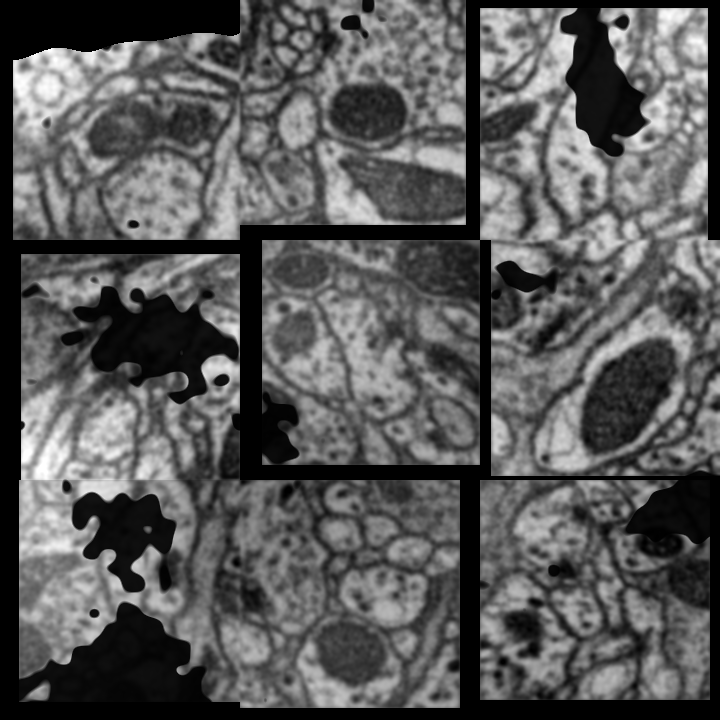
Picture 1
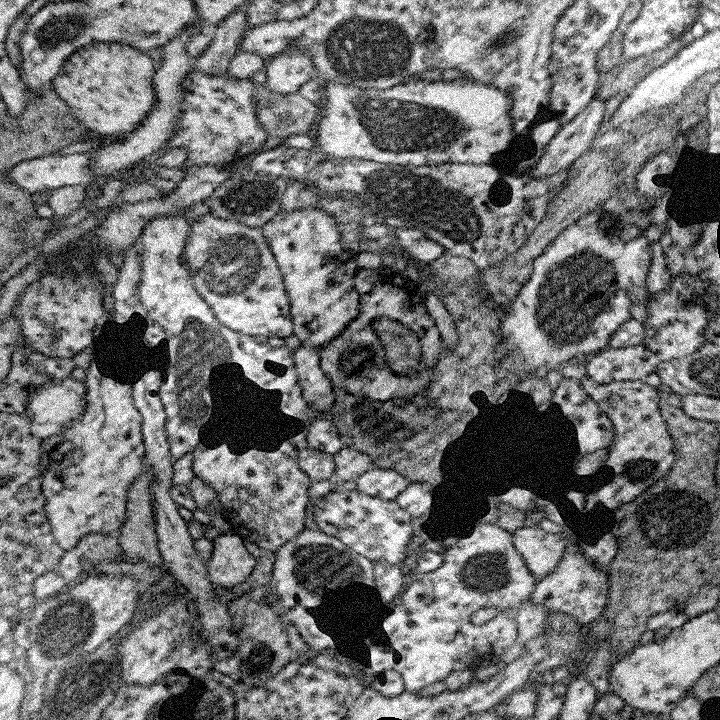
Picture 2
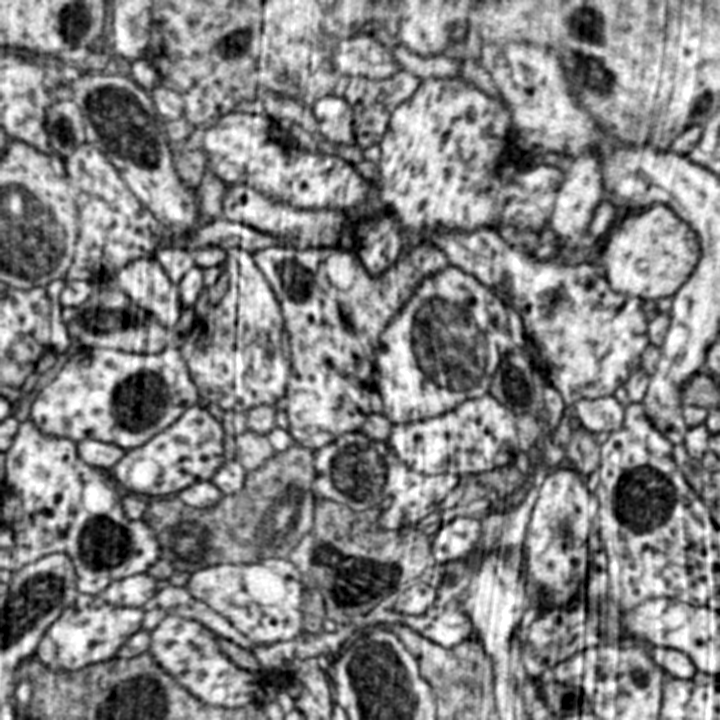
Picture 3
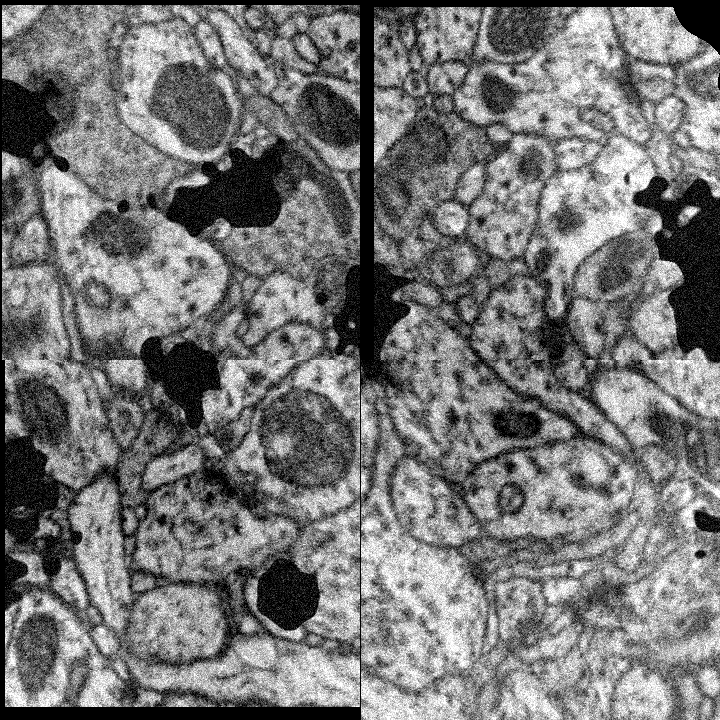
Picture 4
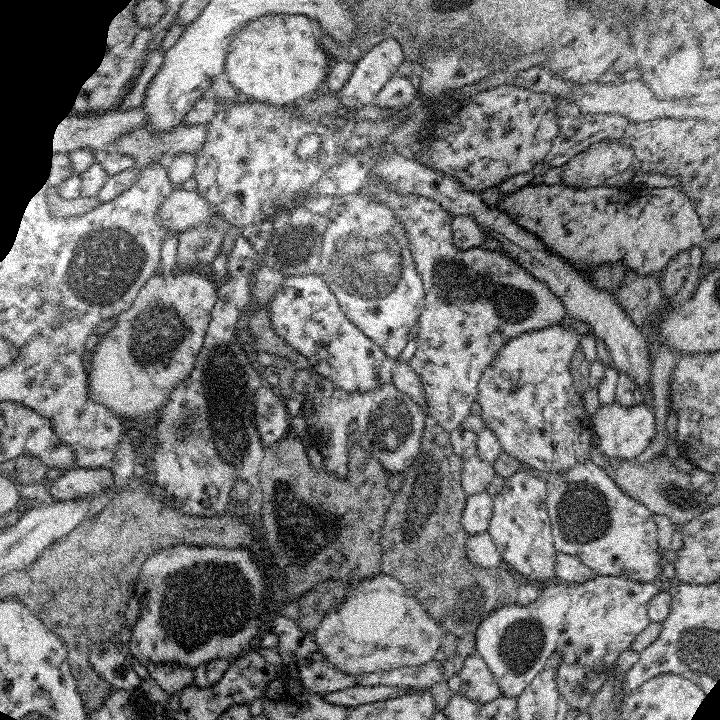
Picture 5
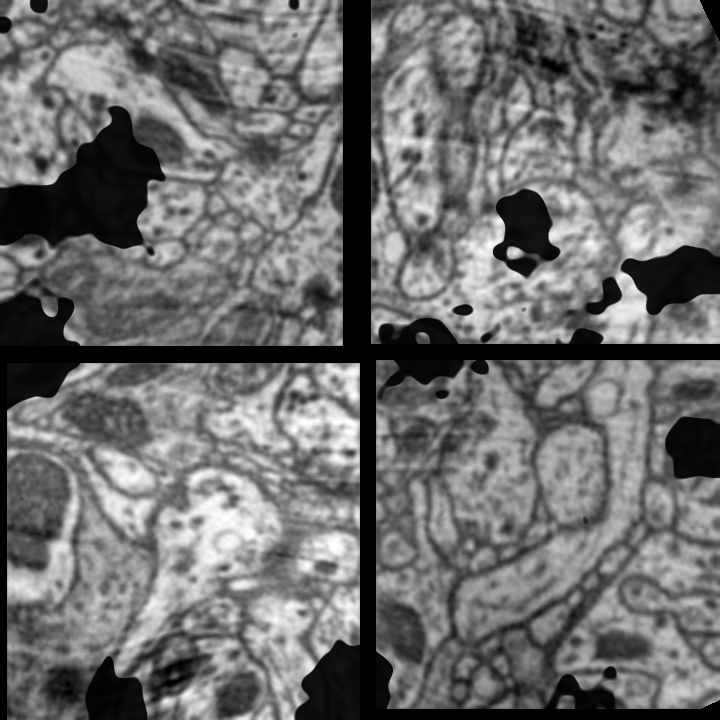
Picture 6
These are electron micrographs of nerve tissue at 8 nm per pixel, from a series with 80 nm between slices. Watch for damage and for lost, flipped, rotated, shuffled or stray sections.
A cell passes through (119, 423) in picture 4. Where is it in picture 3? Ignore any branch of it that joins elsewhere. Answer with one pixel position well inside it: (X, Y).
(582, 449)

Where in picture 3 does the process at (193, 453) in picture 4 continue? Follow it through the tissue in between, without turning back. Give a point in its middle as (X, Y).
(606, 415)

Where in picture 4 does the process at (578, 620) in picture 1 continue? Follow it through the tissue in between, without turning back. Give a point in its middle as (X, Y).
(443, 77)

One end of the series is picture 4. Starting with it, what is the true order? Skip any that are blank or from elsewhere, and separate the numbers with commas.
4, 6, 3, 5, 2, 1

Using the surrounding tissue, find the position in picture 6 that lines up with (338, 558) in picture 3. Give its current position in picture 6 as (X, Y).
(132, 390)

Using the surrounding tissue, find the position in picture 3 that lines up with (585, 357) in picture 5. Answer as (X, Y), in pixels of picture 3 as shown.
(223, 273)

